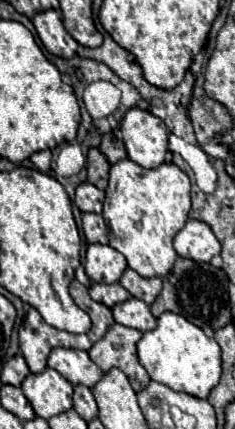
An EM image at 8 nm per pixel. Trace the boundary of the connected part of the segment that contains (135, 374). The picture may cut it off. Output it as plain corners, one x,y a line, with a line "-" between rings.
121,324
109,326
105,336
95,342
89,350
89,358
107,372
109,368
119,368
127,374
135,392
141,392
149,384
149,374
137,360
137,340
141,340
143,332
135,328
127,328

